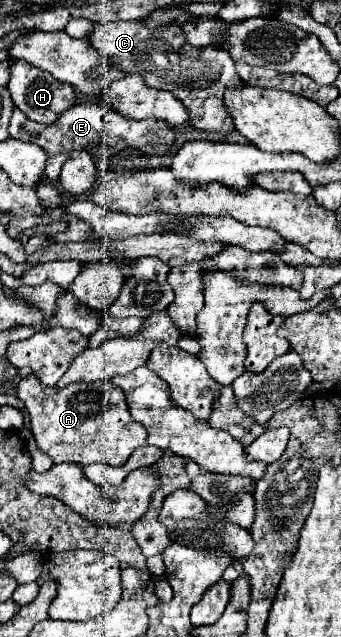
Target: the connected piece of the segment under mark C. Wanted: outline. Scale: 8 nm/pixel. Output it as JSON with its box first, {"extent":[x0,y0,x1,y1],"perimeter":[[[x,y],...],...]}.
{"extent":[88,21,242,133],"perimeter":[[[118,21],[118,23],[104,23],[96,25],[94,33],[88,41],[106,57],[108,65],[120,65],[126,73],[136,73],[146,79],[150,87],[160,87],[176,95],[188,107],[190,119],[188,123],[196,129],[204,131],[218,131],[218,133],[232,133],[234,123],[224,109],[222,95],[226,87],[242,85],[234,69],[232,57],[214,47],[194,47],[186,41],[180,27],[170,25],[158,31],[150,31],[140,21]]]}

